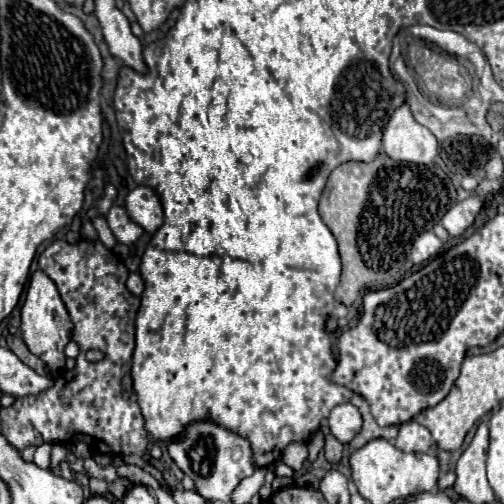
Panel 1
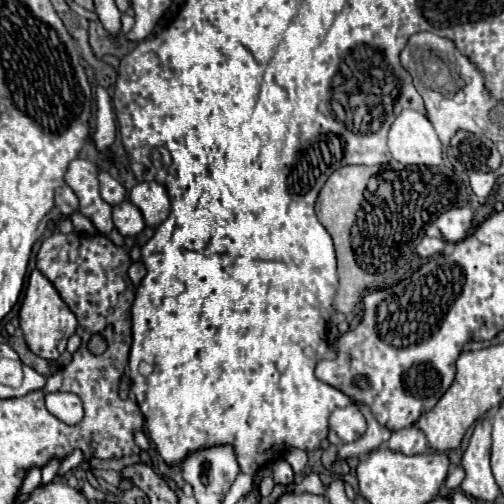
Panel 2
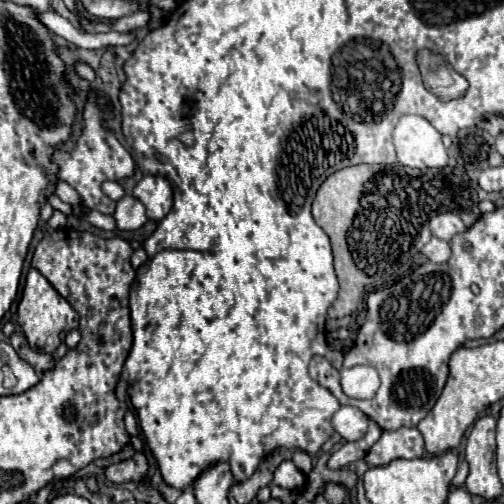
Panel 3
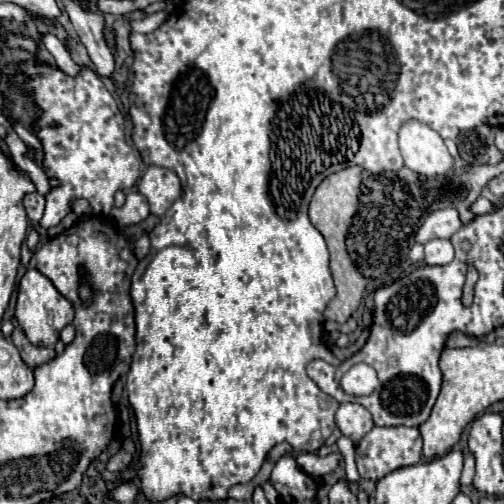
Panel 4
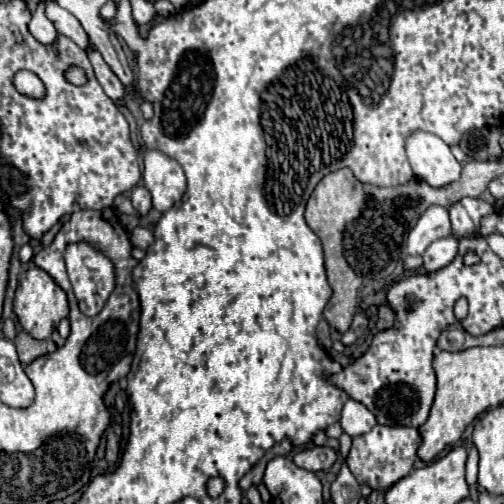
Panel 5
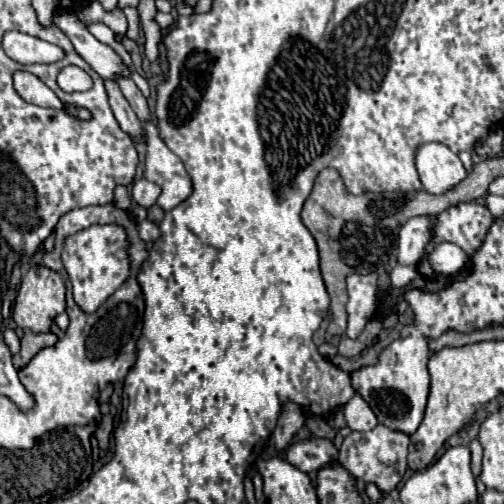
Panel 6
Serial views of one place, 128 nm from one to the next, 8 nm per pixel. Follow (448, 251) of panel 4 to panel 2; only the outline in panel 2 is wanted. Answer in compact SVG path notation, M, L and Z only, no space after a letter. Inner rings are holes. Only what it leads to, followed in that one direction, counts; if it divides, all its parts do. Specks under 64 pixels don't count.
M424 236L422 242L416 246L416 254L418 254L420 258L430 258L430 256L440 254L440 252L444 252L444 250L446 250L444 240L440 240L440 238L430 238L430 236Z

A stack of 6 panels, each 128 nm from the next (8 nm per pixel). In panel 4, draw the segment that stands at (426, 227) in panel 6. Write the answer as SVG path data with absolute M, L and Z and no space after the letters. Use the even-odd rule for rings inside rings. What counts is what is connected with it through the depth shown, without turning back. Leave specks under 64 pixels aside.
M454 208L436 210L426 218L426 222L416 232L416 242L426 244L428 240L434 240L434 238L450 238L460 226L462 222Z

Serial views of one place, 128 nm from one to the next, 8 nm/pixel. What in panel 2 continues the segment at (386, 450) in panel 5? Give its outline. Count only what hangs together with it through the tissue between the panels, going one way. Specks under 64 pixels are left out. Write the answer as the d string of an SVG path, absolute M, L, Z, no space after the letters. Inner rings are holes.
M414 424L414 426L392 432L388 446L390 450L402 452L402 454L424 454L428 450L428 440L424 432Z

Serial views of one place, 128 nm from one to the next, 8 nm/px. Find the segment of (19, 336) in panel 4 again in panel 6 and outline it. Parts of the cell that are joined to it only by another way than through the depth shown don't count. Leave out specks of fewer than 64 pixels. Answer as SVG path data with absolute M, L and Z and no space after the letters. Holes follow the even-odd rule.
M26 332L24 338L22 338L22 348L20 348L20 352L14 356L14 366L16 366L18 370L24 368L42 348L54 346L56 340L58 340L58 338L56 338L52 332L46 332L46 334Z

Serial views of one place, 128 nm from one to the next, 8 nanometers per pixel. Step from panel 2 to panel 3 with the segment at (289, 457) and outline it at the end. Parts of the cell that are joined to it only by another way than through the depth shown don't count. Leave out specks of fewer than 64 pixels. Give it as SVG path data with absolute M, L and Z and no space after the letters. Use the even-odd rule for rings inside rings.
M294 452L294 456L292 456L292 462L296 464L296 468L300 470L300 472L304 472L304 474L308 474L310 470L312 470L312 462L310 462L310 456L306 454L306 452Z

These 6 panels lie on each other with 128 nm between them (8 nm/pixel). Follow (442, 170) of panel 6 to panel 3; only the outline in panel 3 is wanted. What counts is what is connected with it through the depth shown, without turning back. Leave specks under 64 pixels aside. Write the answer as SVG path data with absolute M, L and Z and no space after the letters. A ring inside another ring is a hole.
M406 114L394 128L394 146L398 154L398 162L410 168L444 168L448 164L448 154L442 144L442 134L422 116Z

